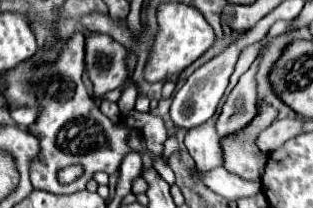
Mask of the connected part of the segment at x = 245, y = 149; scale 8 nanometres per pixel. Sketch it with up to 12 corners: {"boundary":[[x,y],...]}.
{"boundary":[[260,103],[260,117],[244,137],[222,141],[224,167],[240,177],[260,179],[266,157],[258,157],[256,135],[276,111]]}

